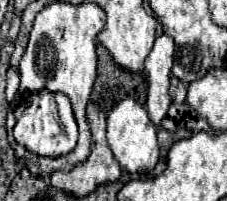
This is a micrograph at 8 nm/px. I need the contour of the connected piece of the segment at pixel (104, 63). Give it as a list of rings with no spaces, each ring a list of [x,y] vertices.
[[[97,44],[99,68],[95,86],[91,92],[90,101],[99,104],[105,112],[109,112],[123,96],[135,96],[139,104],[145,104],[147,96],[147,82],[139,72],[127,72],[125,68],[117,66],[103,44]]]

